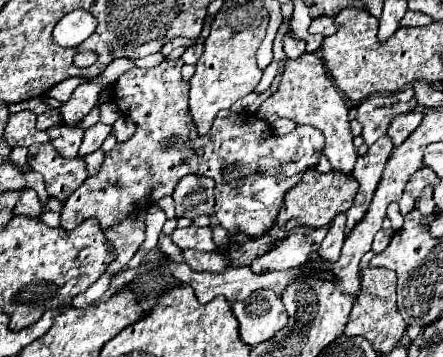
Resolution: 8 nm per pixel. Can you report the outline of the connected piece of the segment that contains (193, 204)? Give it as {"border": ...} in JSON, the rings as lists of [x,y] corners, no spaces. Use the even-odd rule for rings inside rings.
{"border":[[[203,175],[183,177],[173,191],[173,199],[177,203],[177,217],[193,219],[197,215],[209,215],[215,205],[213,189],[215,183],[209,177]]]}

